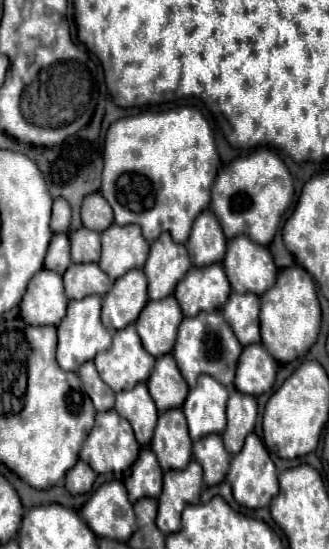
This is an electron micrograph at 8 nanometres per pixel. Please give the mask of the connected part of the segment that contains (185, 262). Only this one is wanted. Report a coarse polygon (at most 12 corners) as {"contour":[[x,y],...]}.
{"contour":[[163,232],[145,262],[149,298],[171,296],[191,268],[183,244]]}

